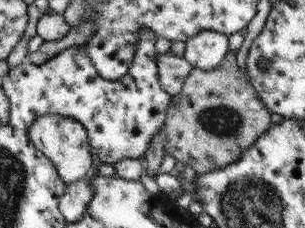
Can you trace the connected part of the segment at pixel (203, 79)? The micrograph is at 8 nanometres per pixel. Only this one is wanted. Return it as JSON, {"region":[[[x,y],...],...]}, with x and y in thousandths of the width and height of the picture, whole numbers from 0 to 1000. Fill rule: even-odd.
{"region":[[[748,228],[728,276],[689,311],[633,298],[593,404],[564,417],[541,531],[541,680],[633,732],[649,772],[702,759],[741,724],[767,719],[885,553],[889,491],[856,439],[856,412],[810,351],[793,285],[780,285],[780,228]]]}

